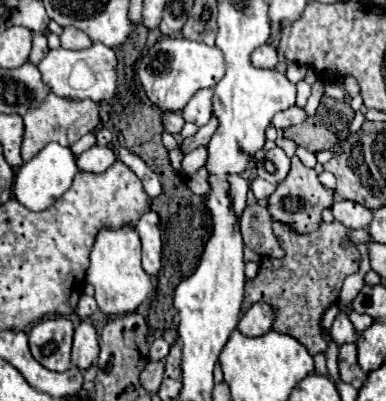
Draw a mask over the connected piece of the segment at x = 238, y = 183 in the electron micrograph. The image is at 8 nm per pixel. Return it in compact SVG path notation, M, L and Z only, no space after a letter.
M230 176L230 186L234 192L234 212L236 216L242 214L242 210L246 208L246 194L248 194L248 180L244 180L242 176Z

